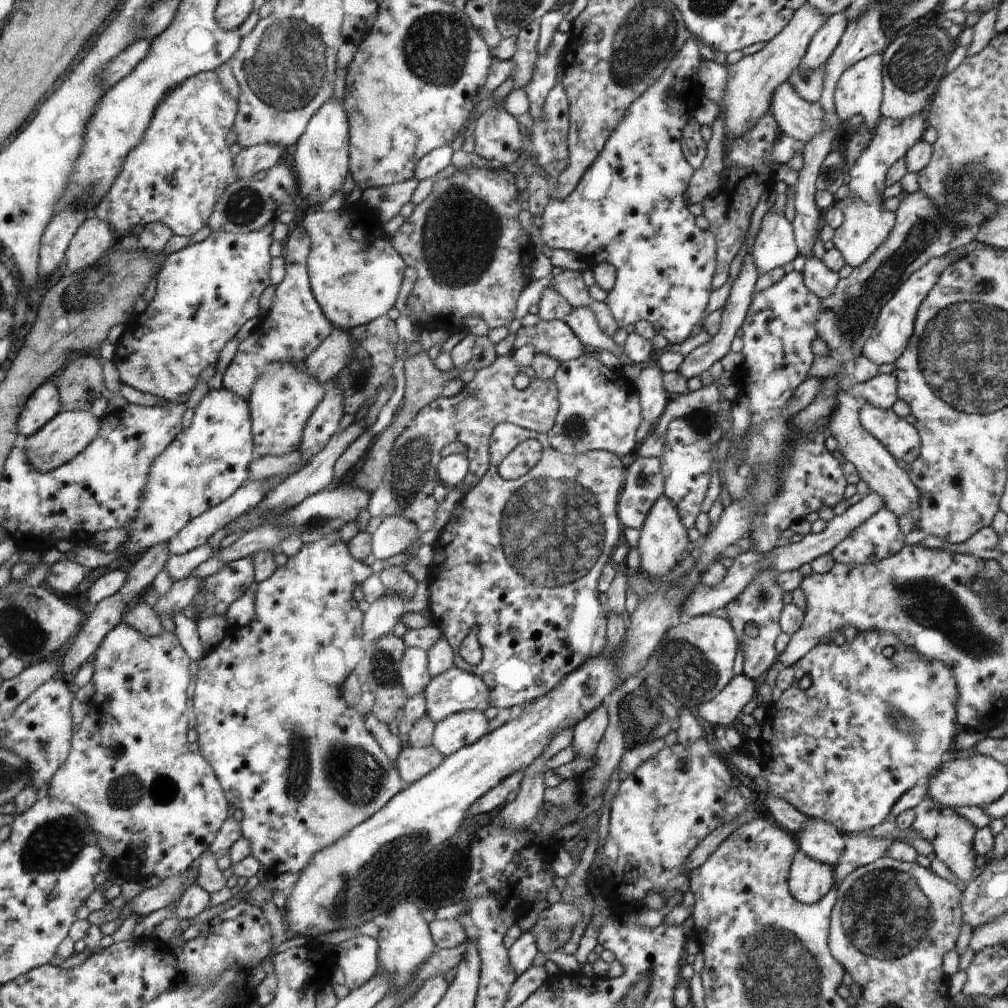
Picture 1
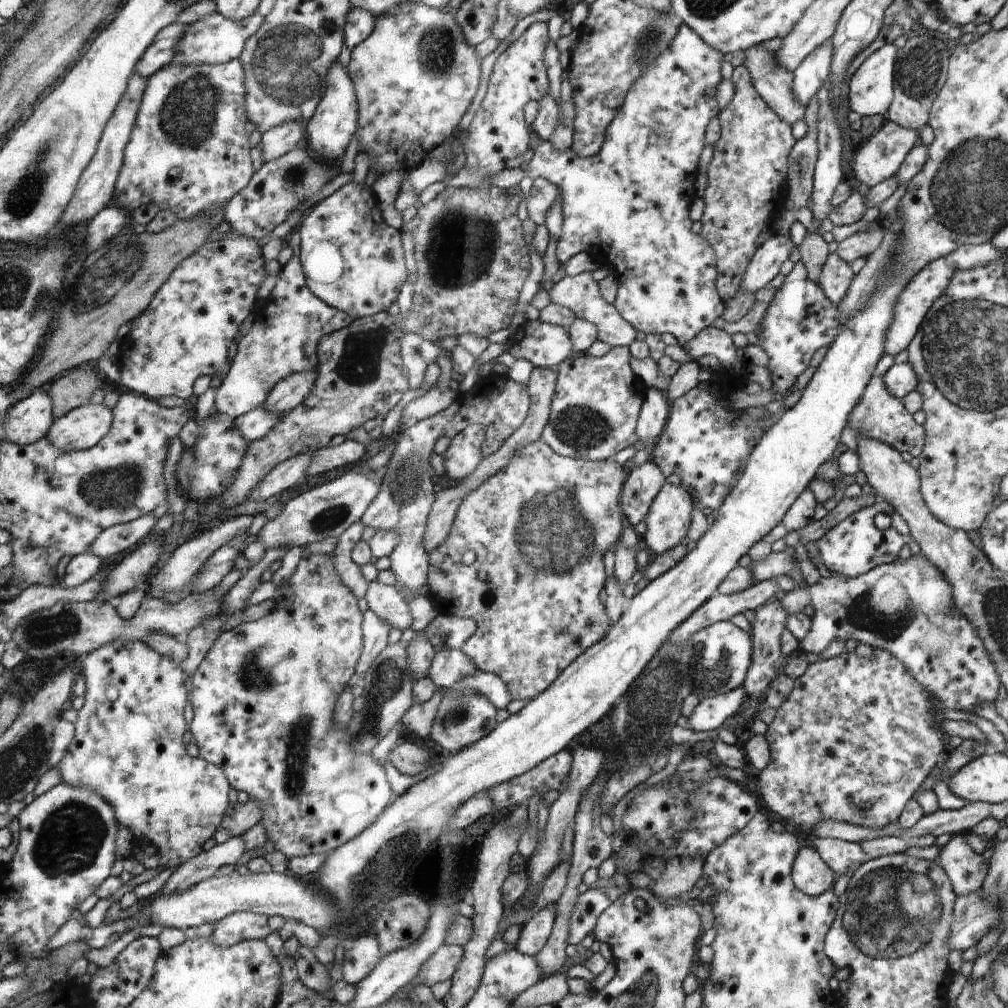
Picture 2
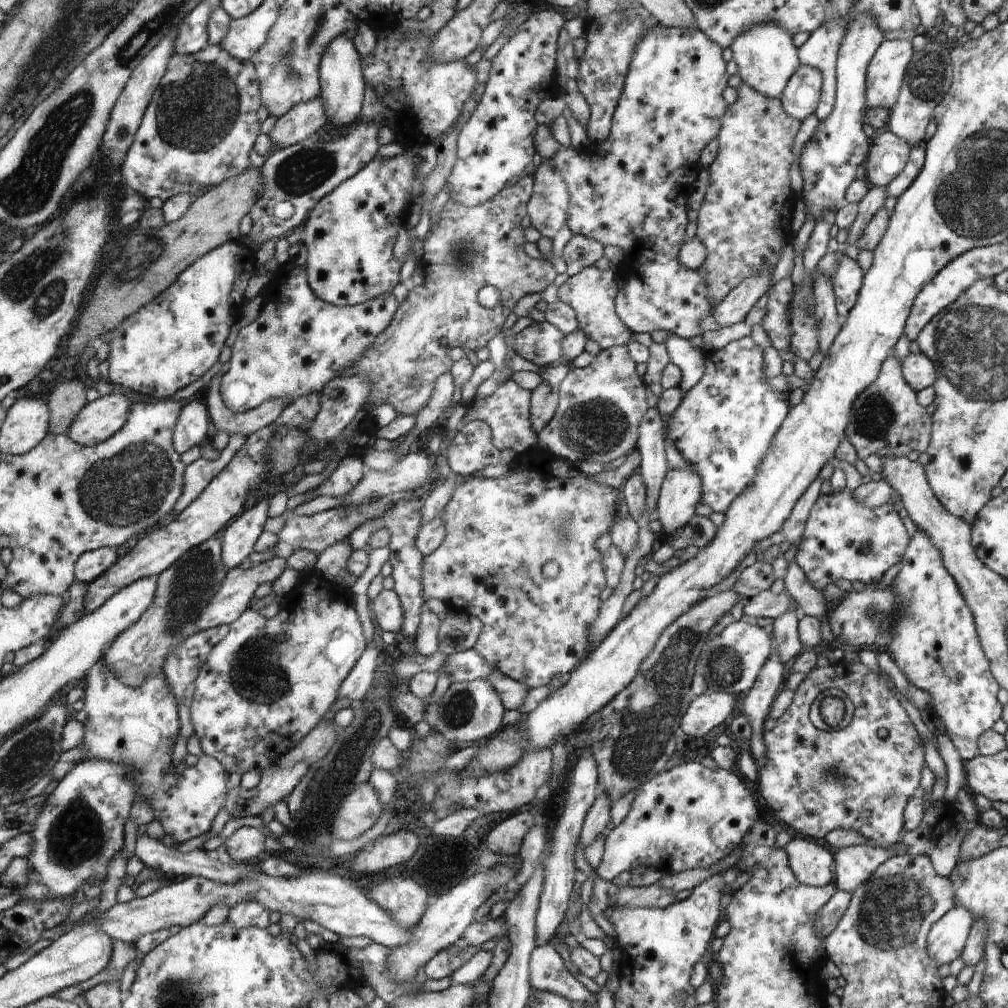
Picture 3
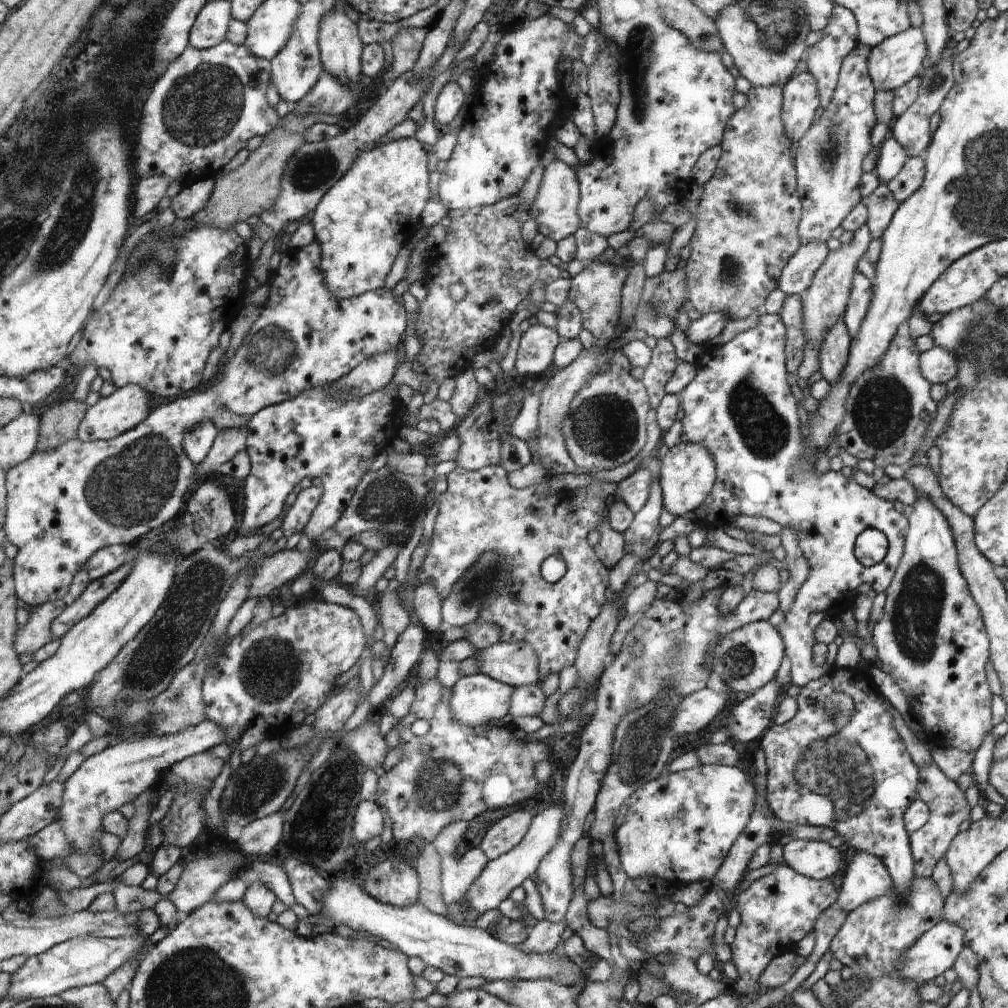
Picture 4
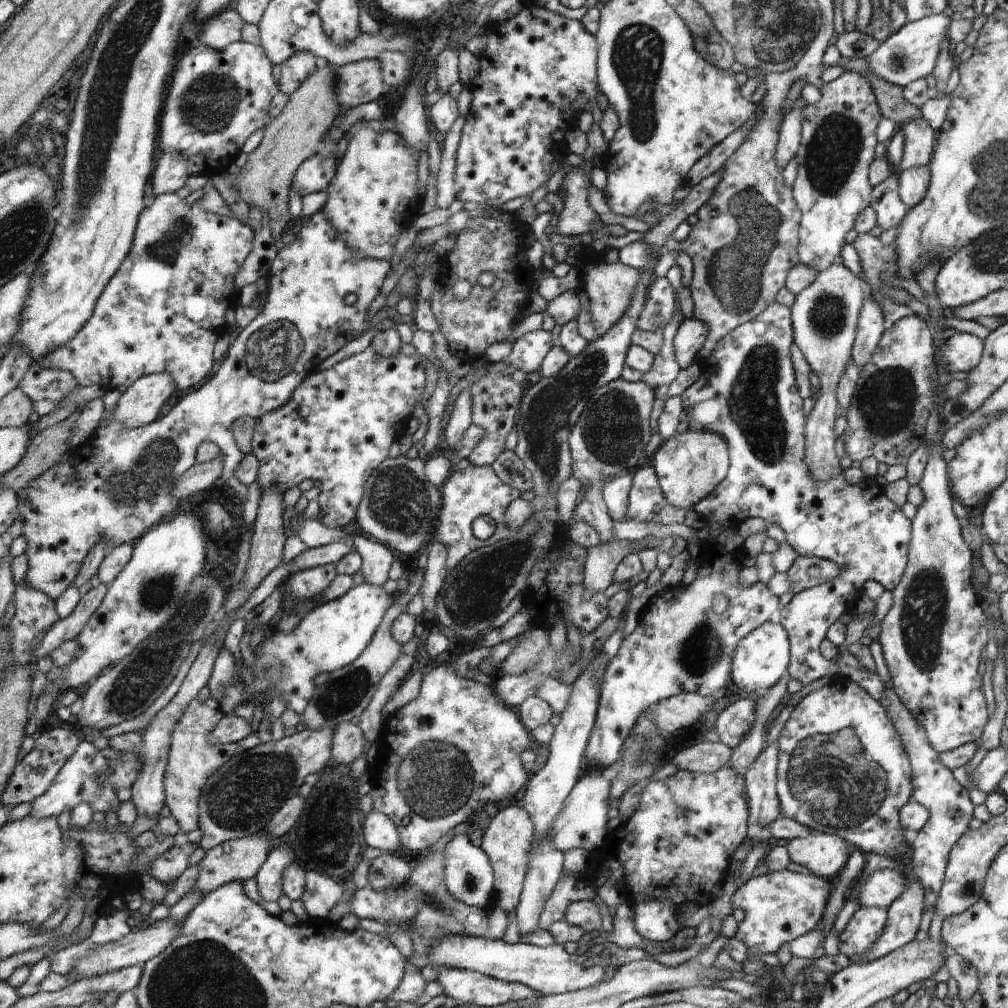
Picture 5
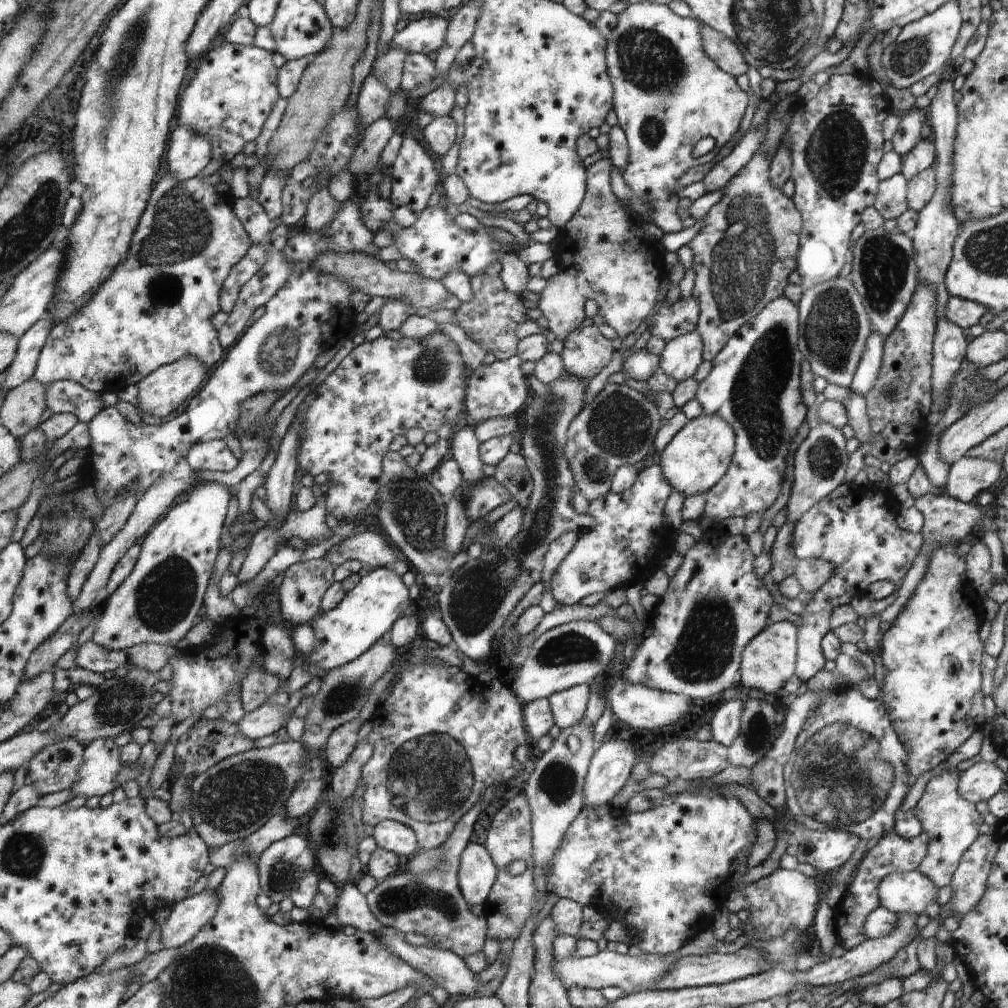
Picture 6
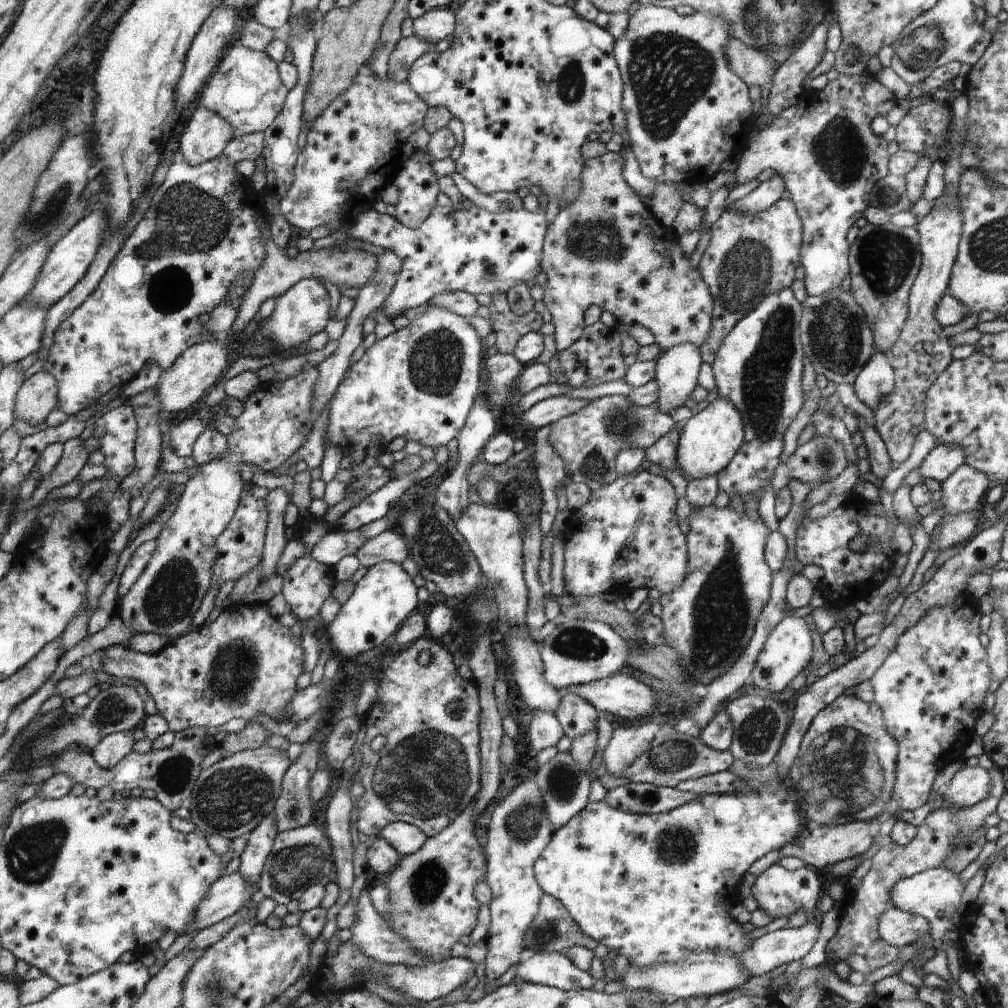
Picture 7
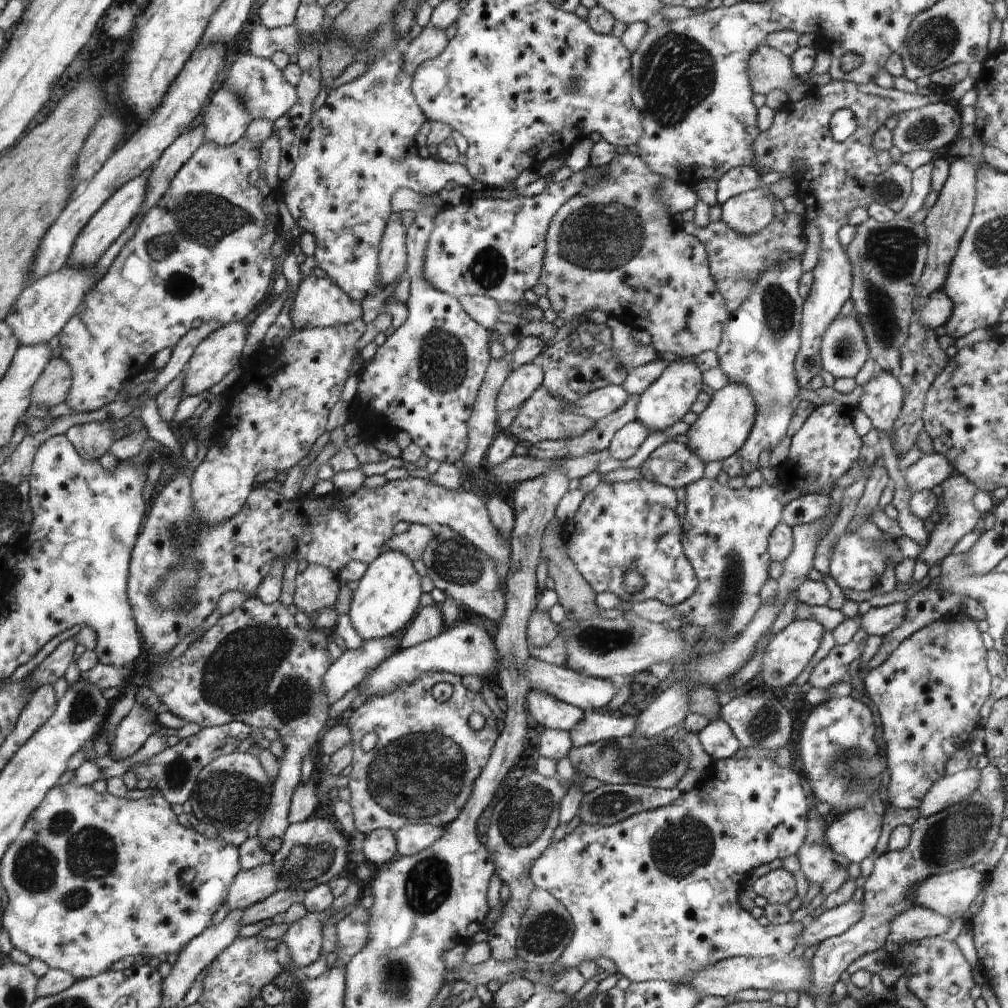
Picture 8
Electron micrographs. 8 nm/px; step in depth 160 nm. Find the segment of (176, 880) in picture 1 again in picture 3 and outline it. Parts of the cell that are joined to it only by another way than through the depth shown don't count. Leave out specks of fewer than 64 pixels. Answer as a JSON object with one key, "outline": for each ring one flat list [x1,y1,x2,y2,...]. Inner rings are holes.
{"outline":[[243,826,237,829,225,842,226,850,234,862,246,862,260,852,264,852,266,836,254,827]]}

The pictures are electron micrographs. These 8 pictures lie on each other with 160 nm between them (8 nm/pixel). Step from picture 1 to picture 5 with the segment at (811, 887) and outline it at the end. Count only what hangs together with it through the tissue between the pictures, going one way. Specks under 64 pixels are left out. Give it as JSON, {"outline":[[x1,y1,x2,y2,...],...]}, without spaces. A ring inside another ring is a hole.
{"outline":[[820,832,790,839,785,847,792,862,808,868,810,873,824,879,843,870,852,852,851,846,840,836]]}

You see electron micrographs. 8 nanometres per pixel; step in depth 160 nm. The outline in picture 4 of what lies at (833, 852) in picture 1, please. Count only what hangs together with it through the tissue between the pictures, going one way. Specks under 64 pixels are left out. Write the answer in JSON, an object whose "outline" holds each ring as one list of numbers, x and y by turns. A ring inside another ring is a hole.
{"outline":[[849,851,849,863,837,901,847,914,869,900,883,895,893,884,885,864,873,854]]}

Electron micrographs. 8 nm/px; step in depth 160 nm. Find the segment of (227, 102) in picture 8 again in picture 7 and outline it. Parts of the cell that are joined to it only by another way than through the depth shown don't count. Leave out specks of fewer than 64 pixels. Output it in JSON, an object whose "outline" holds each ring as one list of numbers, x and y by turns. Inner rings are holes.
{"outline":[[198,107,180,136,178,153,193,167,214,160,232,140,232,131,218,113]]}

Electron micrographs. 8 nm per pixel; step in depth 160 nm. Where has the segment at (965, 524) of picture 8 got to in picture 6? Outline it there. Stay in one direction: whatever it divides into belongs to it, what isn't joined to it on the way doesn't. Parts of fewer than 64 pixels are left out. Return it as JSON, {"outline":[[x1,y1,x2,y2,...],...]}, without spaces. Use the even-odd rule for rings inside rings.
{"outline":[[962,457,949,469,944,493,963,503,970,503,973,497,992,488,1000,478,1002,470,1003,463,998,460]]}

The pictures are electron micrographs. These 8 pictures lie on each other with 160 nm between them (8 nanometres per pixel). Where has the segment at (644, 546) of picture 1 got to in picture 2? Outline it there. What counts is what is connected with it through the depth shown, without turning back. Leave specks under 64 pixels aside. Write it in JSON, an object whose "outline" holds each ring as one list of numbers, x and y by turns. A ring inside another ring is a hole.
{"outline":[[667,480,664,488,657,494,656,500,653,501,652,508,650,508,649,514,645,518,646,530,642,539,647,548,652,550,654,554,660,556,680,545,682,538,684,538,686,532,688,532,690,512,693,511,694,507,693,499,689,495,689,492,685,488,673,485]]}

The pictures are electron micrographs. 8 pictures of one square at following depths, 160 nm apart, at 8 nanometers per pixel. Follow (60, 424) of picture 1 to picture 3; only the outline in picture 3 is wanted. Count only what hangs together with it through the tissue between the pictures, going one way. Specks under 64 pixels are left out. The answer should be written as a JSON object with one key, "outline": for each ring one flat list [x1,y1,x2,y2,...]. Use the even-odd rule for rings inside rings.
{"outline":[[116,389,114,393,87,402,74,418,67,434,79,445,98,446,125,425,129,408,130,402]]}

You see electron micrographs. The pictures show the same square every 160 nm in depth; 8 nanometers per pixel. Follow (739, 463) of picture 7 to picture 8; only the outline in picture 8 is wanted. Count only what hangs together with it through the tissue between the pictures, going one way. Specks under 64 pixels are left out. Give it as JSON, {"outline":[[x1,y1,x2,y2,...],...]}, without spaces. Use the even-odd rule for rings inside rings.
{"outline":[[802,257,800,259,782,258,771,267,753,287,751,296,740,306,736,313,730,314,725,322,721,344,715,350,719,367,726,373,730,383,742,383,754,394,757,412,754,421,754,434,750,442,742,445,734,458,722,461,722,470,728,476,746,476,758,468,758,458,766,448,778,446,786,436,786,428,792,420,792,414,798,404,798,384,794,361,800,350,801,316,803,300,798,293,798,284,802,278]]}

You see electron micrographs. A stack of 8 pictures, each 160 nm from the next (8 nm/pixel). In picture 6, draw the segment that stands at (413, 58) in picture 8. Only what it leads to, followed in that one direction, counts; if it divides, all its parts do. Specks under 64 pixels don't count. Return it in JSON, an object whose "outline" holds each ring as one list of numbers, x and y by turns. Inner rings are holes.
{"outline":[[400,48,388,49,384,54,379,54,373,63,371,74,374,74,393,94,401,88,402,70,406,64,409,53]]}

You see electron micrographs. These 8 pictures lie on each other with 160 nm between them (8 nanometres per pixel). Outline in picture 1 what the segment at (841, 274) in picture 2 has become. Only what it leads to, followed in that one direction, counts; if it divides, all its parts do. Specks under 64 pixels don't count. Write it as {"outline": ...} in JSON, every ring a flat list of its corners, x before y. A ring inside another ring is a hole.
{"outline":[[808,257,801,271,804,284,811,293,816,294,819,299,834,294,836,285,840,280,838,273,829,269,822,259]]}

